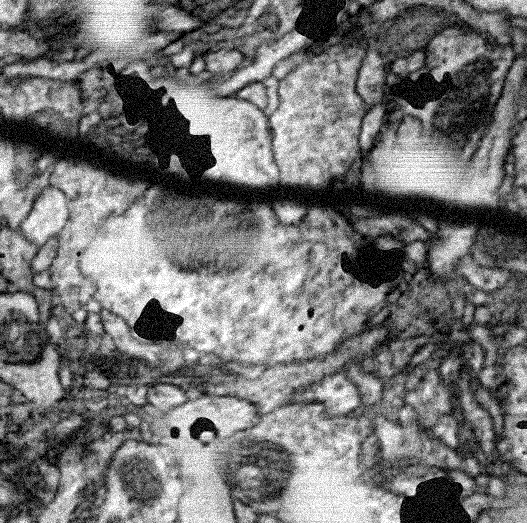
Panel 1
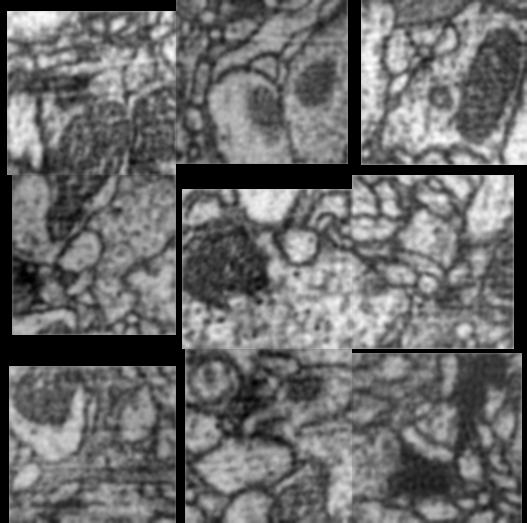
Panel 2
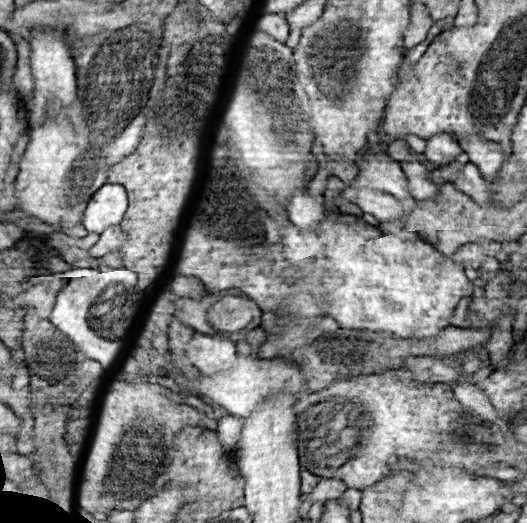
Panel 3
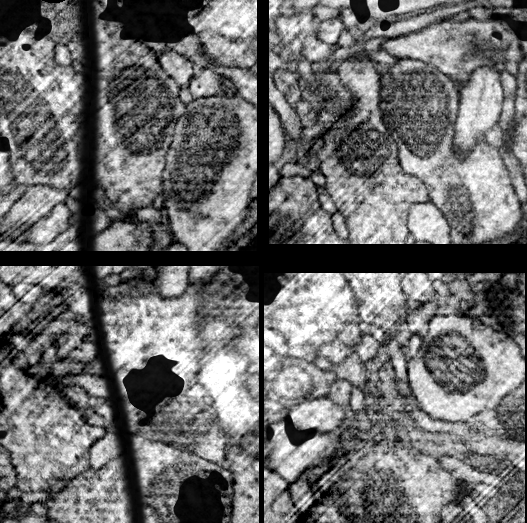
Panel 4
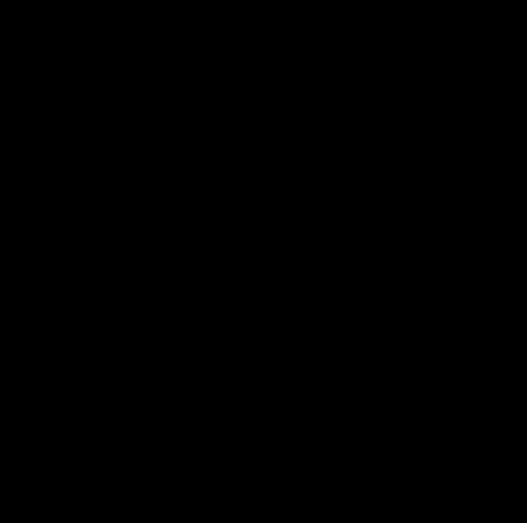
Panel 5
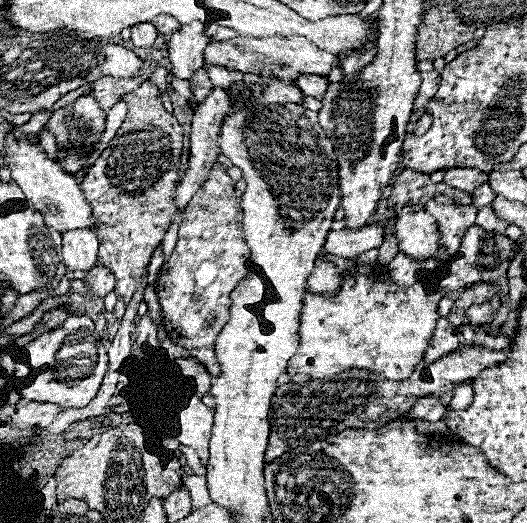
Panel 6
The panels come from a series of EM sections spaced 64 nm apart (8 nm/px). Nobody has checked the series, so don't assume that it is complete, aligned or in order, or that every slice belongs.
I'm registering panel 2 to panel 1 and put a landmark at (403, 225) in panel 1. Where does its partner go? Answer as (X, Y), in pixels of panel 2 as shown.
(409, 255)

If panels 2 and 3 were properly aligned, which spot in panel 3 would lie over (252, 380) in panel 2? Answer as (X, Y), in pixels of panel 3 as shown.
(273, 314)

